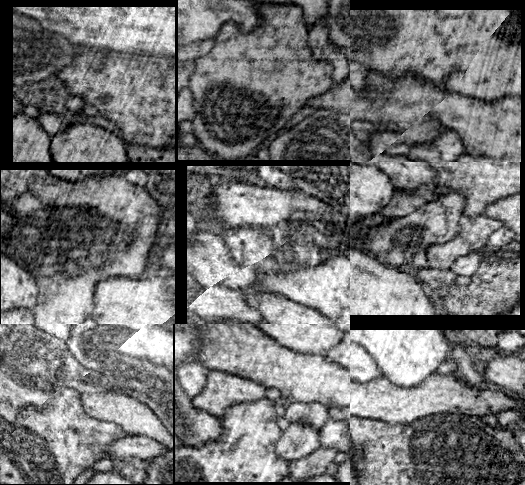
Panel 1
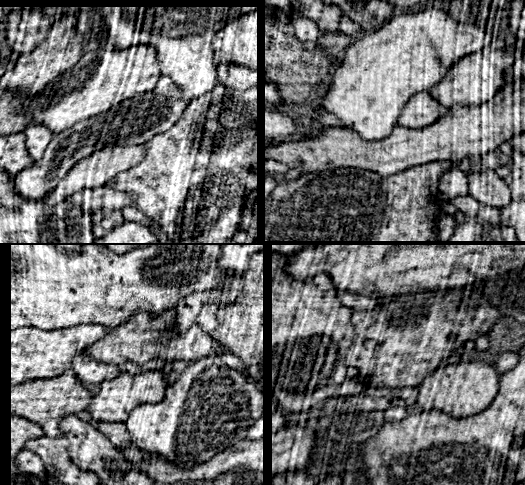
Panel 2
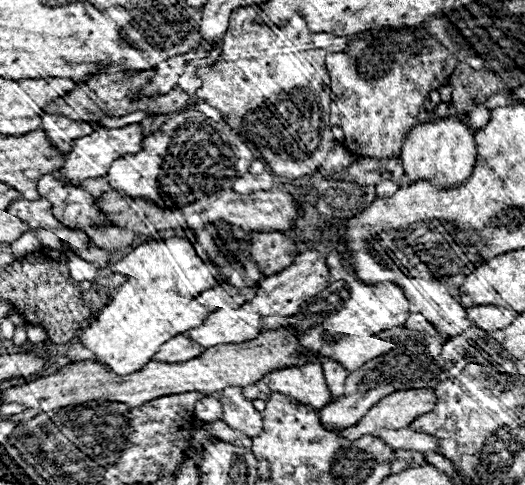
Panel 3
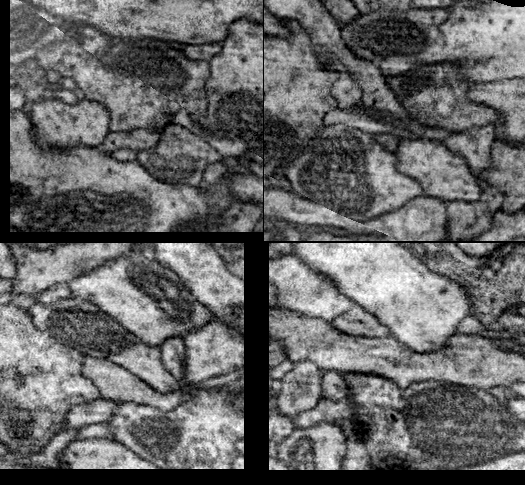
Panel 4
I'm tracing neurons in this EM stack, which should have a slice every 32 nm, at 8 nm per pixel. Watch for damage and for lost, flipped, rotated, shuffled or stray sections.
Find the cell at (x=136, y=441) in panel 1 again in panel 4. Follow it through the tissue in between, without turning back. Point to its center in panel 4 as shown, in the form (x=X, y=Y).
(x=97, y=412)

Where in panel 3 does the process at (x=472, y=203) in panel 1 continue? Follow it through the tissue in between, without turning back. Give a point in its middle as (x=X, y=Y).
(x=16, y=161)

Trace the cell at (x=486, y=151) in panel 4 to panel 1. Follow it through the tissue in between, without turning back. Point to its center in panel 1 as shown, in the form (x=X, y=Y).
(x=438, y=156)

